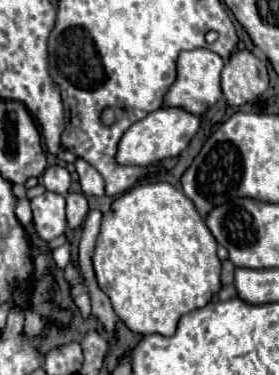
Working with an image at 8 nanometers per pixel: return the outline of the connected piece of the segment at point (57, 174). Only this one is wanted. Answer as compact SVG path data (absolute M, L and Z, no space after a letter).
M53 165L53 167L47 167L43 177L41 177L41 183L45 185L47 191L53 191L53 193L59 193L59 195L67 195L67 189L71 185L71 175L65 167L59 167L59 165Z

